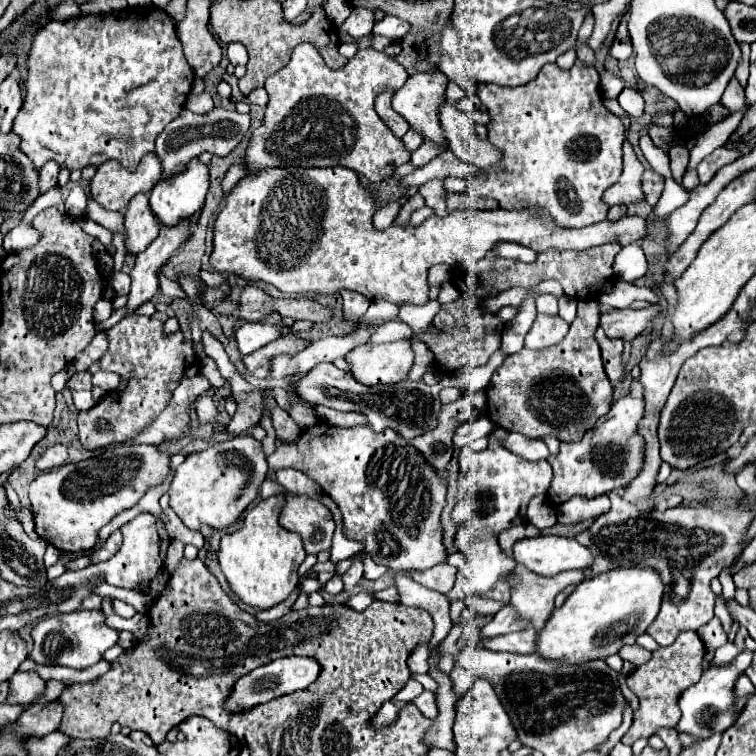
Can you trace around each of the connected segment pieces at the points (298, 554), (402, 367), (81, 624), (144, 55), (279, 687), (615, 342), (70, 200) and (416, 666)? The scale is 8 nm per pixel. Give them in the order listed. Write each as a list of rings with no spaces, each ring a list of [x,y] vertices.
[[[284,494],[260,500],[246,514],[242,526],[236,532],[224,534],[220,540],[220,568],[226,574],[232,590],[250,606],[272,608],[284,602],[298,584],[298,566],[306,558],[302,538],[280,526],[278,516],[284,506]]]
[[[408,338],[390,344],[360,344],[346,354],[352,376],[366,384],[392,384],[408,378],[414,366],[414,350]]]
[[[76,610],[70,614],[56,614],[46,620],[40,620],[38,624],[44,626],[44,650],[42,646],[36,646],[30,654],[30,658],[36,664],[44,666],[70,666],[70,668],[88,668],[102,660],[104,652],[112,648],[118,642],[118,630],[110,628],[104,622],[104,614],[98,610]]]
[[[158,8],[158,12],[150,12],[150,10],[142,10],[142,12],[122,12],[118,14],[106,14],[106,16],[76,16],[64,22],[48,22],[44,28],[40,28],[34,36],[32,48],[30,48],[30,56],[28,56],[28,76],[26,76],[26,98],[24,98],[24,106],[14,122],[14,132],[22,138],[20,148],[32,158],[34,166],[40,170],[44,166],[44,162],[48,160],[56,160],[60,166],[66,166],[70,170],[82,170],[84,166],[100,166],[106,160],[118,160],[126,170],[136,170],[140,158],[148,152],[154,150],[154,140],[156,136],[164,130],[164,126],[176,118],[184,106],[186,94],[190,92],[190,86],[194,82],[194,70],[190,68],[190,64],[184,58],[182,52],[182,44],[176,36],[176,28],[172,18]]]
[[[288,656],[288,658],[280,658],[280,660],[274,660],[266,666],[260,666],[256,668],[254,672],[246,674],[244,678],[240,678],[232,690],[232,696],[230,696],[230,704],[228,704],[228,710],[232,712],[238,712],[238,710],[248,710],[256,704],[264,704],[272,698],[278,698],[282,694],[288,694],[288,692],[296,692],[296,690],[302,690],[306,686],[310,686],[320,674],[320,664],[312,658],[306,658],[306,656]]]
[[[602,328],[596,330],[596,340],[598,340],[600,350],[602,350],[604,370],[610,378],[610,382],[618,384],[626,376],[624,364],[622,364],[622,340],[620,338],[608,338]]]
[[[76,184],[70,192],[70,196],[66,198],[66,212],[70,216],[84,216],[86,206],[88,206],[88,192]]]
[[[424,642],[420,646],[416,646],[416,650],[412,650],[410,658],[408,658],[408,668],[412,674],[424,674],[428,672],[428,656],[430,656],[430,642]]]

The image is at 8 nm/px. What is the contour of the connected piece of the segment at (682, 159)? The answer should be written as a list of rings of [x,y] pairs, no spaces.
[[[682,144],[672,146],[670,148],[670,168],[672,168],[672,176],[678,184],[682,182],[682,176],[686,172],[686,164],[688,164],[688,148]]]

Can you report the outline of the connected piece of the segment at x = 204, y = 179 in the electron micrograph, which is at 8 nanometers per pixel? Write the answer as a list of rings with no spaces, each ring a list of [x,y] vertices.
[[[200,158],[188,162],[188,170],[182,170],[168,182],[158,182],[150,190],[150,208],[164,226],[176,224],[180,218],[188,218],[204,206],[208,192],[208,166]]]

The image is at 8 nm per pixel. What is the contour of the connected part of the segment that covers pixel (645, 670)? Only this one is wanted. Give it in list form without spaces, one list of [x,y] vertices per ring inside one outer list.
[[[680,632],[672,646],[660,648],[658,652],[652,654],[652,658],[646,664],[640,664],[632,674],[626,676],[626,684],[632,692],[636,692],[640,708],[634,712],[634,722],[622,738],[624,744],[632,744],[632,740],[638,738],[650,738],[662,726],[676,728],[680,720],[678,696],[684,688],[700,680],[702,658],[704,658],[704,642],[700,640],[700,636],[696,632]]]

